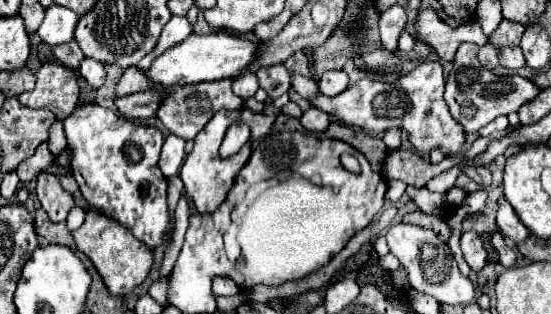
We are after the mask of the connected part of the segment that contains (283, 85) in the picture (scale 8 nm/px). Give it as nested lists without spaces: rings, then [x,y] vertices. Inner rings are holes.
[[[283,63],[269,65],[269,67],[259,67],[255,75],[259,79],[261,89],[265,89],[271,99],[277,99],[279,95],[283,95],[283,93],[289,91],[291,77],[289,77],[289,73],[287,73],[287,69],[285,69]]]

